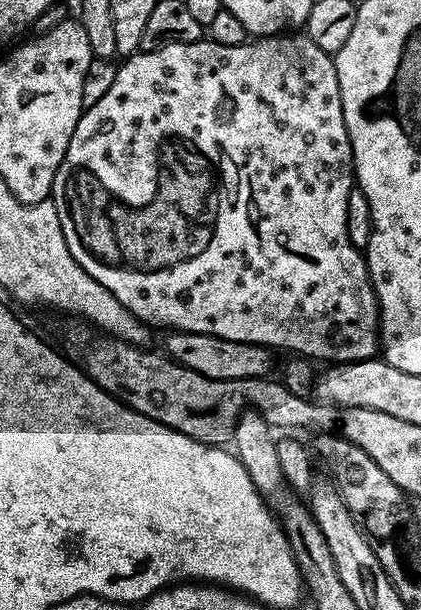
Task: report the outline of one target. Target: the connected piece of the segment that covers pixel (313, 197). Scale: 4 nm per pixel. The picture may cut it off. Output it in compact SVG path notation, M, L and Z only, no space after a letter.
M277 35L274 37L262 37L249 40L242 45L226 47L222 43L211 39L198 41L179 41L158 47L154 51L137 51L127 58L116 71L114 83L110 91L94 103L94 107L85 109L78 119L78 127L74 127L74 135L70 139L70 147L66 147L66 155L58 167L58 175L54 175L52 184L52 205L58 211L58 223L62 223L62 235L66 235L66 247L70 247L70 255L86 272L118 303L122 303L135 315L138 321L147 323L149 326L161 325L164 331L178 333L201 333L202 335L218 335L222 339L241 341L251 345L263 345L269 350L289 349L292 355L299 355L317 362L343 363L346 361L371 361L377 356L380 347L380 308L376 302L376 292L372 286L372 280L368 274L368 263L365 254L350 243L350 235L346 231L346 199L350 199L350 191L354 187L354 170L352 167L352 148L350 147L350 135L346 131L346 119L342 115L342 99L338 91L338 75L333 54L322 51L308 38L307 35Z

